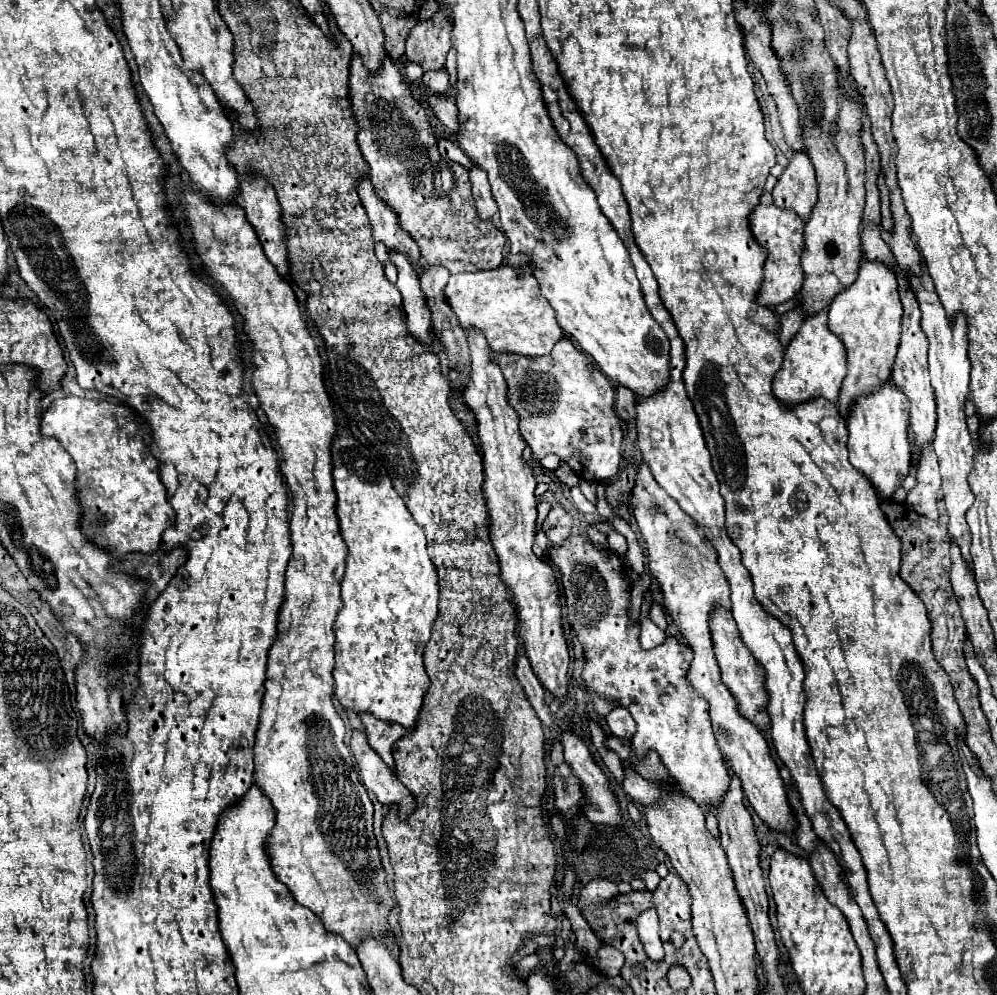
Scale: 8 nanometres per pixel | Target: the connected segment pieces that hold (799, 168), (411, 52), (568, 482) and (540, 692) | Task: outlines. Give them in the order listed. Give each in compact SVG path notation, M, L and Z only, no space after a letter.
M793 154L789 166L777 180L777 186L773 188L771 196L777 208L795 210L799 218L809 220L809 214L817 204L817 182L815 168L805 154Z
M443 12L423 20L407 38L407 60L419 64L423 70L439 70L445 64L451 48L451 22Z
M563 462L555 472L555 478L561 482L561 484L565 484L565 486L569 486L569 488L573 488L573 486L577 486L579 484L579 476L573 476L573 470L569 470L569 466Z
M519 656L515 666L517 666L517 668L515 668L515 676L517 676L517 680L521 682L521 686L525 688L525 692L527 692L527 696L529 696L531 706L535 708L535 712L537 712L537 716L539 716L539 720L541 720L545 726L549 726L549 724L553 722L553 714L549 712L549 708L547 708L547 706L545 706L545 702L543 702L545 690L543 690L541 682L537 680L537 676L533 674L529 660L527 660L525 656Z

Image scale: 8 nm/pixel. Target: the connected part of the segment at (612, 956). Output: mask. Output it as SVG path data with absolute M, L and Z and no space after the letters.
M603 944L599 948L597 956L599 956L599 968L605 976L619 976L621 968L623 968L623 954L617 948Z

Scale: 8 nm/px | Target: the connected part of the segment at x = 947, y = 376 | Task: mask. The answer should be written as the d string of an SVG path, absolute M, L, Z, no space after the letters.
M923 266L923 274L915 276L915 284L911 284L923 318L921 318L921 328L929 338L929 370L931 370L931 384L935 390L935 402L937 402L937 430L935 430L935 452L939 458L939 466L941 466L941 478L943 478L943 500L947 504L947 514L949 514L949 534L951 538L961 546L965 560L969 560L969 542L971 542L971 534L969 534L969 526L965 520L965 512L973 506L973 492L967 484L967 476L971 472L973 466L973 454L975 454L975 446L973 446L973 436L967 430L965 424L965 400L967 400L967 392L969 392L969 358L967 358L967 322L965 322L965 314L957 312L951 320L945 314L945 308L941 306L941 300L935 292L935 284L931 280L931 276L927 274L925 266Z

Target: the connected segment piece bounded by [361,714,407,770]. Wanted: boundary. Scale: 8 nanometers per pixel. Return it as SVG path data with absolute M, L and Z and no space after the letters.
M361 714L363 726L365 726L365 734L367 734L367 742L369 746L381 756L381 760L395 770L395 762L393 762L393 744L403 738L407 734L407 730L401 724L393 724L393 722L383 722L377 720L373 714Z

